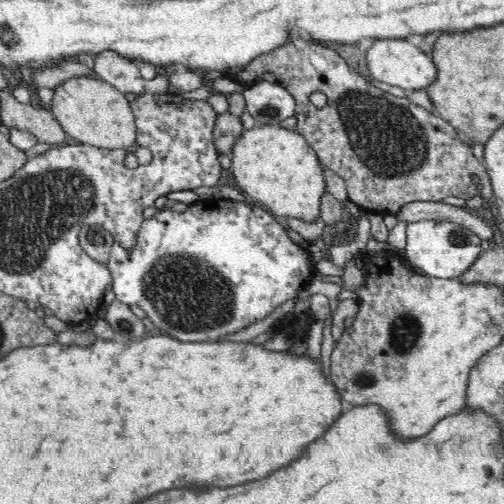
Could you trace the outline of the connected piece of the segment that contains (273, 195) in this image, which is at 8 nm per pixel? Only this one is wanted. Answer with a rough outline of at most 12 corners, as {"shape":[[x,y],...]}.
{"shape":[[260,122],[236,140],[242,192],[272,216],[322,220],[328,192],[300,132]]}

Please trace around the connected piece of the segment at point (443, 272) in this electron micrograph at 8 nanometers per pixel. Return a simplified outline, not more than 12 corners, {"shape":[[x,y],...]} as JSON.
{"shape":[[406,224],[412,266],[458,280],[486,252],[470,228]]}

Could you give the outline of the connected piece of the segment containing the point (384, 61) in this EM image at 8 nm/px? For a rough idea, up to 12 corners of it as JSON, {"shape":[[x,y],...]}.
{"shape":[[382,38],[368,50],[374,80],[426,92],[438,68],[424,50]]}

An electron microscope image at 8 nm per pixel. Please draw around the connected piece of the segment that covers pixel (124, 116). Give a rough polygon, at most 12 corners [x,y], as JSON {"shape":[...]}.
{"shape":[[72,78],[50,110],[84,146],[136,152],[126,96]]}

